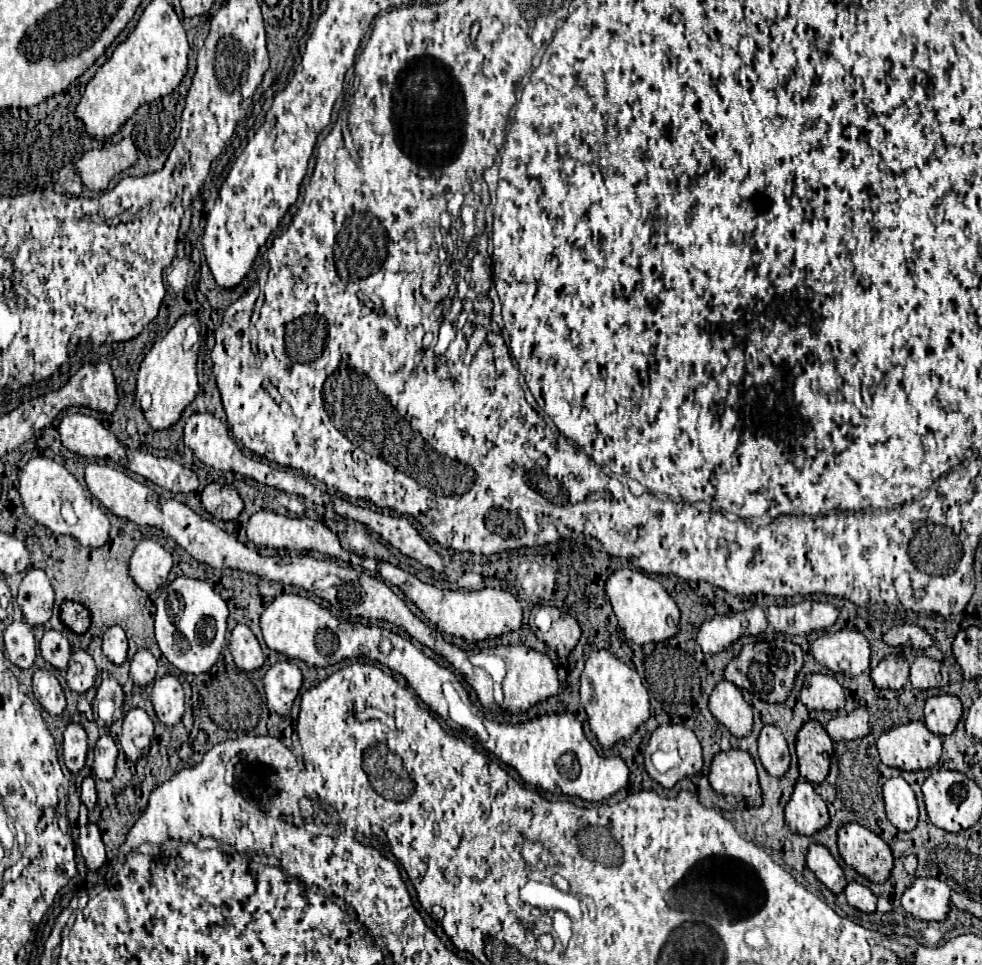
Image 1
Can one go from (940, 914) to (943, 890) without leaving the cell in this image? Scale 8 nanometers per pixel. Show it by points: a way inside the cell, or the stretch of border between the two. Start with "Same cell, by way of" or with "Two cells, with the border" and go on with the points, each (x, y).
Same cell, by way of (939, 902)

